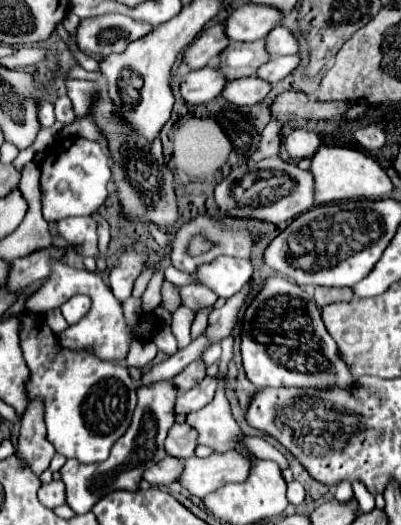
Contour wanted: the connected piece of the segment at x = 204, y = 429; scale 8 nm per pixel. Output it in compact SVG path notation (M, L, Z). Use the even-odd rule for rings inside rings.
M219 386L213 402L193 414L187 414L187 422L199 432L199 444L207 444L215 452L227 452L235 448L243 454L249 454L241 444L237 444L241 428L231 414L223 386Z

